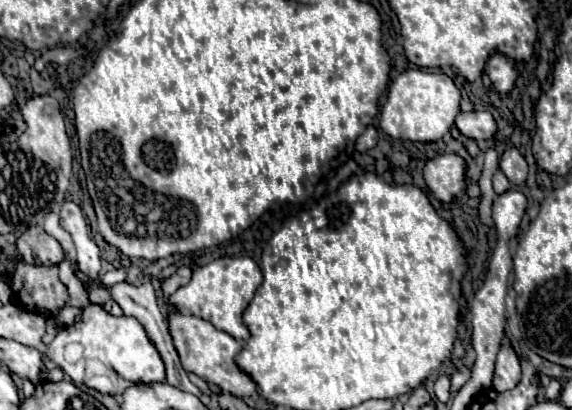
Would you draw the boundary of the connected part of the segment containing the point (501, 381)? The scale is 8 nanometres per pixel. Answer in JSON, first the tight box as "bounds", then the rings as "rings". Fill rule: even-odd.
{"bounds":[492,339,522,391],"rings":[[[506,339],[500,347],[498,359],[496,359],[496,369],[494,369],[494,381],[492,387],[496,391],[508,391],[514,389],[520,383],[522,371],[520,371],[520,359],[516,351],[512,349],[512,343]]]}

